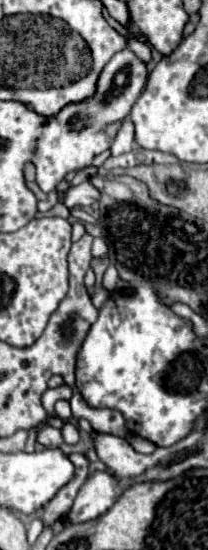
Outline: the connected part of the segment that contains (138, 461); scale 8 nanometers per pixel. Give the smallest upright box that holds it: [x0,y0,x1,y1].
[91,432,191,480]

